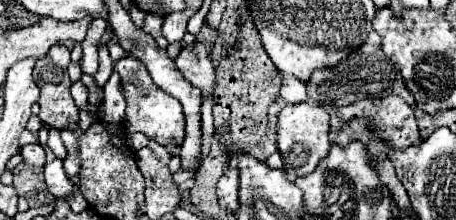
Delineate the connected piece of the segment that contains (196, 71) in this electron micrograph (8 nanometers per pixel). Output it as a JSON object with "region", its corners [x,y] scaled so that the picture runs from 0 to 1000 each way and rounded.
{"region":[[[423,191],[393,236],[384,264],[384,300],[428,400],[441,409],[445,445],[467,436],[471,409],[471,309],[463,245],[445,191]]]}

